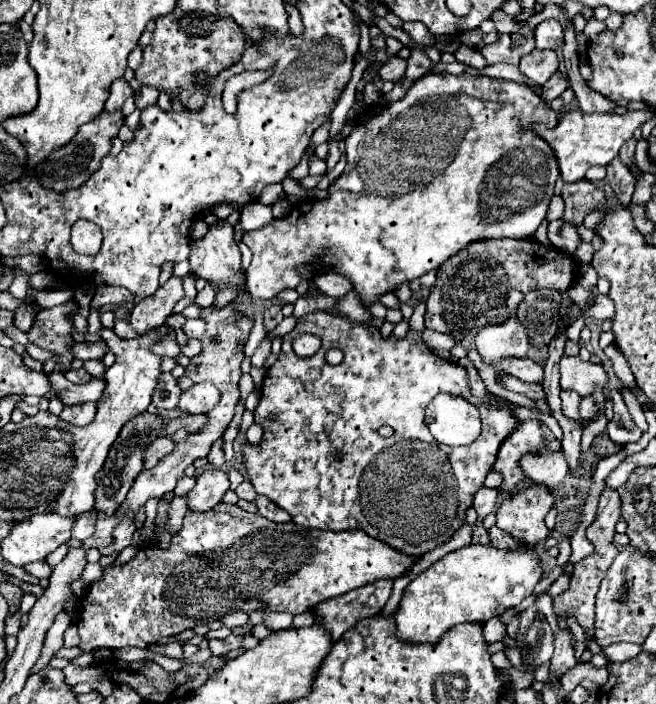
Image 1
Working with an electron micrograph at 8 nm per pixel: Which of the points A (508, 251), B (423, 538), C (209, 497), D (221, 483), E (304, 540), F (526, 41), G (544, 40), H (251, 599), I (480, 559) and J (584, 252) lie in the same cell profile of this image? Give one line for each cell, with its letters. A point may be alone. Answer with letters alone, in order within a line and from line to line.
A
B
C D
E H
F
G
I
J

